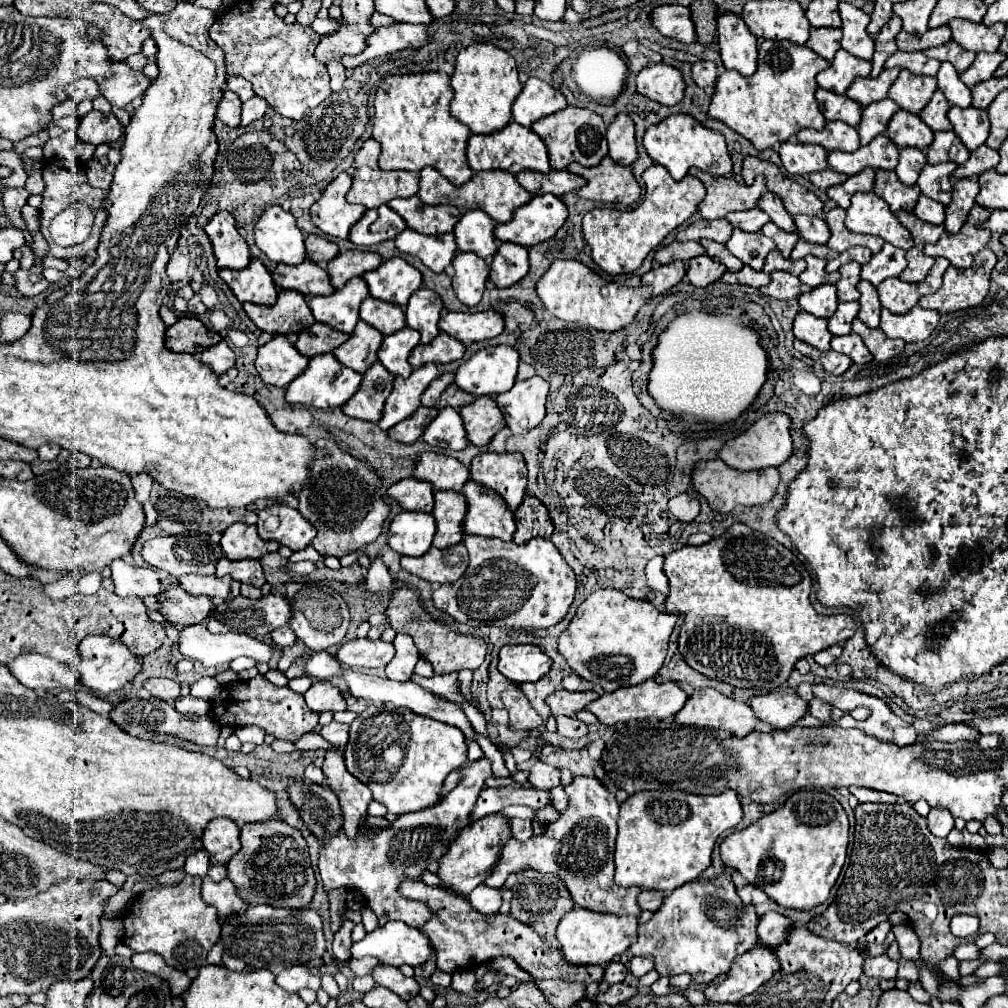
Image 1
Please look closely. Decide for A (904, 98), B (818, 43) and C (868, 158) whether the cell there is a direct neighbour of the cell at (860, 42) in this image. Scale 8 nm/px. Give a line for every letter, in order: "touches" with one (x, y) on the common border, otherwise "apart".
A: apart
B: touches (841, 38)
C: apart

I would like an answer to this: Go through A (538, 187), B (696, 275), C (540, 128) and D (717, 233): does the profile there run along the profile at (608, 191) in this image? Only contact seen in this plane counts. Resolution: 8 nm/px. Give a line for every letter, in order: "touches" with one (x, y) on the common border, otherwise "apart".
A: touches (580, 176)
B: apart
C: touches (586, 165)
D: apart

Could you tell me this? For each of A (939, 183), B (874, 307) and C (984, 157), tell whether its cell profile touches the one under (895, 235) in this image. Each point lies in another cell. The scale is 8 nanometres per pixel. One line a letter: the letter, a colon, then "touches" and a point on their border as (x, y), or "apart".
A: apart
B: apart
C: apart

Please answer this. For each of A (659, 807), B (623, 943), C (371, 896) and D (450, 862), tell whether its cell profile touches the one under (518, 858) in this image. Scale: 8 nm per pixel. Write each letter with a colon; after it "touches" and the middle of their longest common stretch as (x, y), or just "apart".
A: touches (613, 857)
B: touches (606, 913)
C: apart
D: touches (497, 860)

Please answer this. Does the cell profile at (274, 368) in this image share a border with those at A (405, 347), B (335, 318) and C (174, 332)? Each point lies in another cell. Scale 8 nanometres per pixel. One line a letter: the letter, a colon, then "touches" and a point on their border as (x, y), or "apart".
A: apart
B: apart
C: apart

